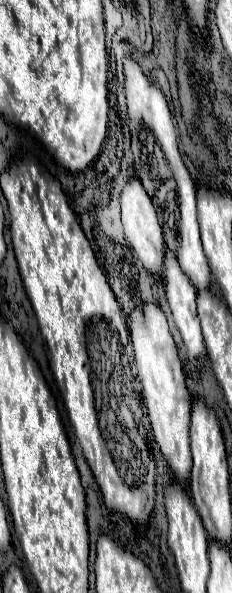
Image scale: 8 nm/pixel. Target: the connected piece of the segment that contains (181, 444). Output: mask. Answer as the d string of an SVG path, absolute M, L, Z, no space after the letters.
M144 304L142 308L132 310L128 328L130 328L130 340L134 346L134 354L136 354L138 378L142 382L144 404L148 408L148 418L152 422L154 440L158 442L178 482L184 486L190 478L190 468L192 468L192 456L190 456L192 398L186 388L186 382L182 382L182 376L176 374L176 364L180 362L178 348L170 334L168 320L158 304Z

